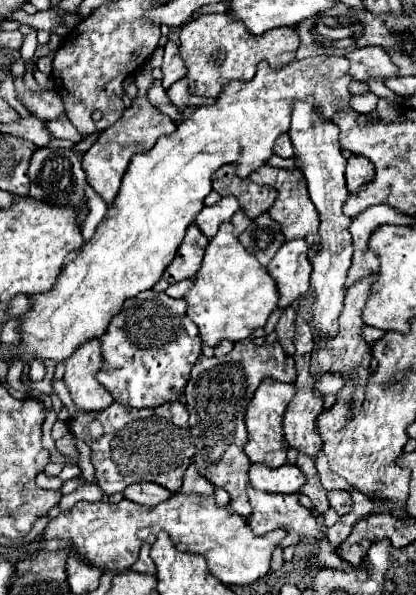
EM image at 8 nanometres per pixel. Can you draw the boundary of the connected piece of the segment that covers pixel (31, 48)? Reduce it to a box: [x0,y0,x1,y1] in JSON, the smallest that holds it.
[20,30,38,62]

